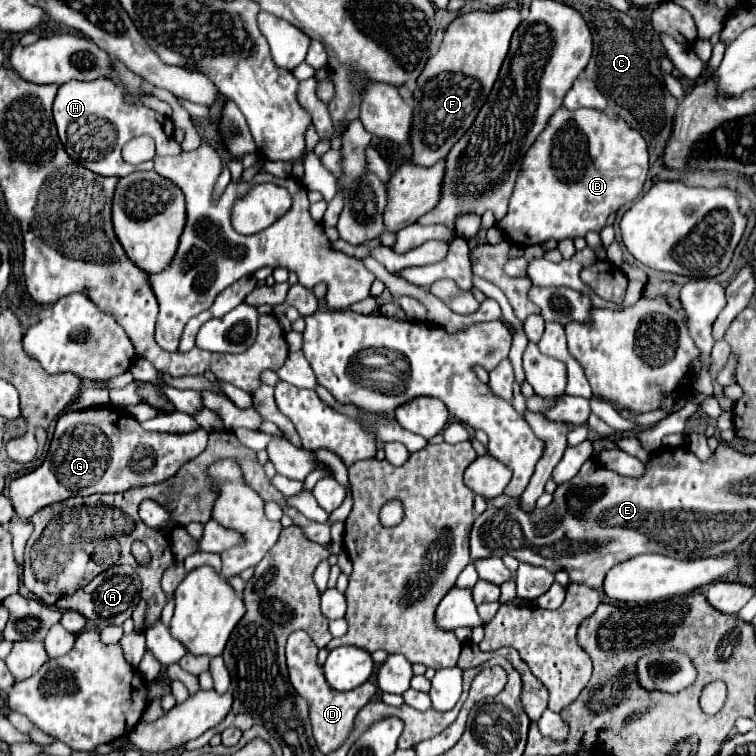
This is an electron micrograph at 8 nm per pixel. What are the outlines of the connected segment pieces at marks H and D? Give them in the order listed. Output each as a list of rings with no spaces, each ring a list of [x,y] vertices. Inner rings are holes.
[[[95,79],[89,83],[69,81],[59,87],[53,103],[53,117],[59,131],[59,139],[73,161],[81,167],[103,177],[125,177],[133,171],[153,169],[153,161],[141,165],[129,165],[121,157],[121,147],[139,135],[151,135],[157,143],[157,155],[179,155],[181,145],[173,139],[173,121],[145,105],[123,103],[125,89],[109,79]]]
[[[295,631],[287,639],[285,655],[287,655],[291,685],[295,687],[295,691],[301,697],[307,699],[309,709],[311,709],[311,725],[313,725],[315,741],[317,741],[321,753],[327,755],[333,749],[337,749],[349,737],[357,711],[375,697],[377,687],[375,687],[375,683],[367,681],[365,685],[359,685],[359,687],[347,692],[337,693],[333,689],[329,689],[329,685],[323,679],[323,669],[315,663],[317,661],[317,651],[319,651],[317,645],[311,641],[311,637],[305,631]]]

